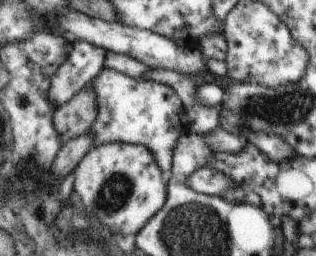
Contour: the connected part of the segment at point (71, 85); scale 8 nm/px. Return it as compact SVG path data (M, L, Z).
M85 41L73 42L73 50L51 77L48 99L57 108L70 101L102 71L105 51Z

